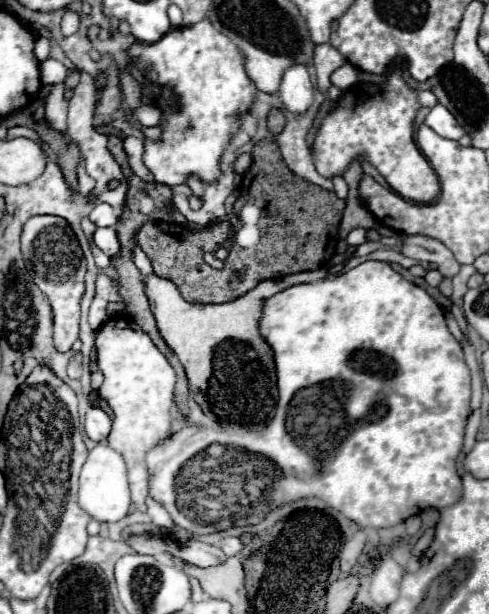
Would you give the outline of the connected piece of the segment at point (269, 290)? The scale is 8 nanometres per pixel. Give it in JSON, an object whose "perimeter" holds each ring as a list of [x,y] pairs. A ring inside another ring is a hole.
{"perimeter":[[[317,269],[261,281],[245,295],[223,305],[189,303],[171,281],[157,275],[143,275],[145,295],[151,303],[157,327],[185,367],[193,399],[205,415],[213,415],[221,427],[243,425],[247,429],[263,429],[271,423],[277,407],[277,383],[273,353],[257,333],[261,303],[291,285],[311,283],[325,275],[325,269]]]}

